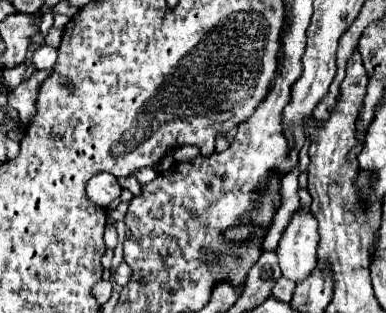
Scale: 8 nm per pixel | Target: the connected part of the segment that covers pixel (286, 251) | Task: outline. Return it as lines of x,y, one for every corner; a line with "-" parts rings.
297,211
277,247
283,277
301,283
317,267
317,225
309,211

